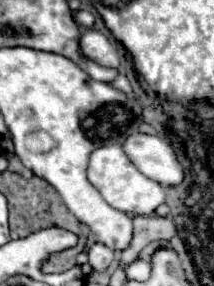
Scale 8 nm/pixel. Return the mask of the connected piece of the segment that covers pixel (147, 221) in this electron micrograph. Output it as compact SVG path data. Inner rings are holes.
M137 215L137 217L133 217L133 225L135 225L135 231L133 231L131 245L121 253L123 261L133 261L139 255L141 247L145 247L151 241L171 239L171 237L177 235L177 227L175 227L171 217L157 217L157 215L143 217L143 215Z

